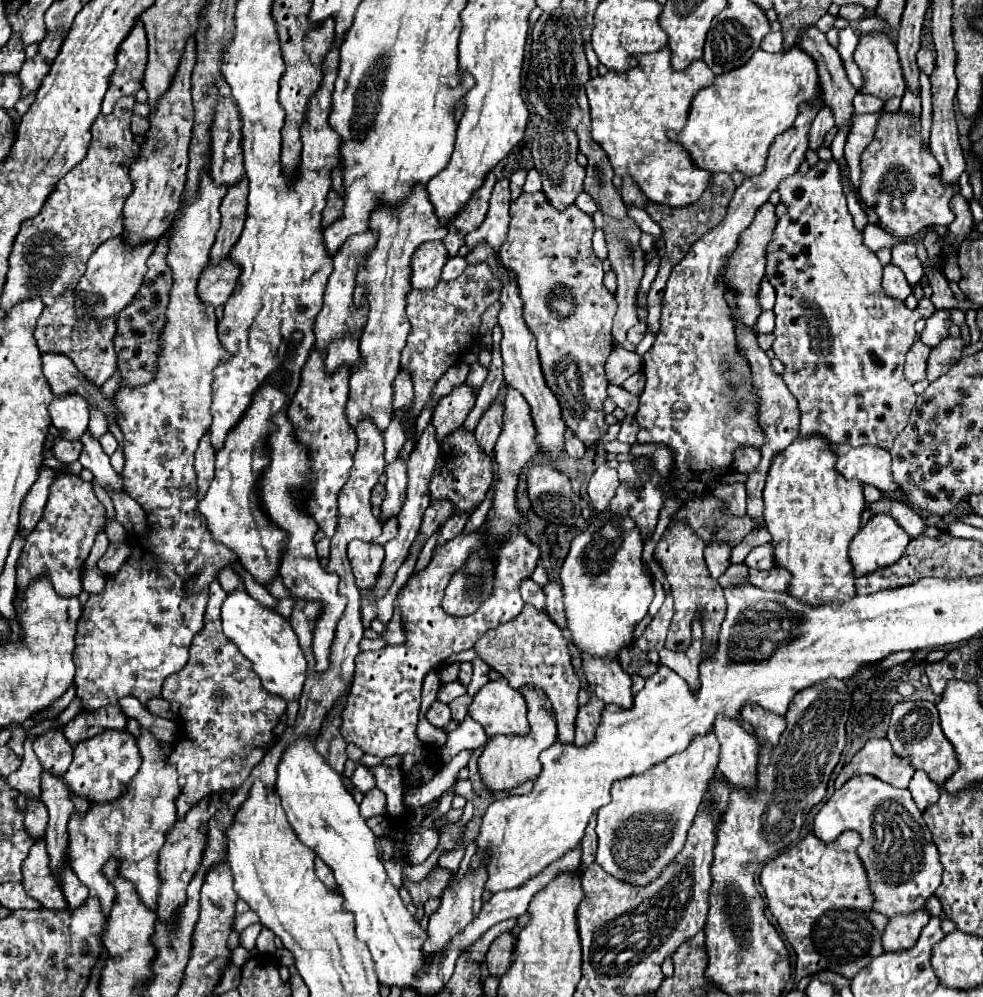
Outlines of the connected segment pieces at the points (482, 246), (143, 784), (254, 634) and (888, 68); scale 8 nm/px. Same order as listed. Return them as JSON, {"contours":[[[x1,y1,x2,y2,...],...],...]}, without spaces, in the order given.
{"contours":[[[478,243,468,255,468,263,486,263,490,267,490,271,494,273,496,279,502,281,502,293,500,293,500,313,498,313,498,325,502,327,504,335,502,335,502,359,504,359,504,381,518,389,526,399,528,399,528,405,532,407,532,419,534,419,534,425,536,425,536,439,540,443,540,449,552,457,552,459,560,459,564,455,562,447,564,447,564,431,566,431,566,425,562,423,562,417,560,417,560,407,558,407,558,399,554,397,554,393,548,389,546,381,544,381,544,375,542,375,542,369,540,369,540,359,538,359,538,351,536,351,536,339,532,335,532,331,528,329,524,317,522,317,522,299,520,299,520,293,518,293,518,283,512,281,508,277,508,271,496,263,496,257,494,257,494,249,488,245,488,243]],[[142,727,140,735,136,737,136,745,140,749,142,755,142,765,138,769,138,773,134,775,134,779,130,781,130,785,126,787,126,791,108,803,90,803,86,813,74,813,70,817,68,823,68,839,70,839,70,867,72,871,78,875,78,879,90,889,90,897,98,897,102,903,102,913,108,917,112,903,114,903,114,887,106,881,106,877,102,875,102,865,114,857,120,859,120,875,128,881,134,883,142,903,148,909,156,909,156,901,158,901,158,891,160,891,160,877,158,877,158,853,166,841,166,831,170,829,170,825,174,825,176,821,176,797,180,793,178,787,178,771,174,765,168,765,168,757,162,749,162,743,150,733,150,729]],[[236,591,226,597,222,607,222,625,230,641,234,641,240,653,252,663,252,669,258,673,264,689,268,693,280,695,284,701,298,701,302,695,306,659,298,645,298,637,292,631,288,619,278,615,272,609,262,607,246,591]],[[874,31,860,35,854,51,854,63,866,79,862,93,870,93,884,101,904,95,906,81,902,77,896,43,890,43,886,33]]]}

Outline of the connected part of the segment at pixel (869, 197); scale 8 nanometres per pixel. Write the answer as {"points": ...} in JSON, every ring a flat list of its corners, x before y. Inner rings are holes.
{"points":[[902,111,882,113,874,139,862,153,860,169,862,201,878,215,878,225,884,231,896,233,896,237,910,237,926,225,950,225,954,221,948,203,960,187,958,183,942,183,940,165,932,151,922,143,920,119,912,119,912,115]]}

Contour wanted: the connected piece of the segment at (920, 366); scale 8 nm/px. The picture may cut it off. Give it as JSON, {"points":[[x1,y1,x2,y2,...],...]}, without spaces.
{"points":[[916,341,912,345,912,349,906,355,906,367,904,367,904,375,910,383,922,381,926,379,926,359,928,359,930,347,926,347,922,341]]}

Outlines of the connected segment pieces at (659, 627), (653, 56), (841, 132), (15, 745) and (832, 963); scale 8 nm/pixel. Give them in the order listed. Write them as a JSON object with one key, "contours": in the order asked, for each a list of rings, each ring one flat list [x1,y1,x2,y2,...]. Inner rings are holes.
{"contours":[[[666,595,666,601,662,605,662,609,658,611,658,615,652,619,652,623,646,627,646,631,642,633,642,637,636,641,636,645,644,651,660,651,664,647,664,641,666,641,666,633,668,633,668,627,670,627,670,621,672,621,672,615,674,615,674,609,672,609,672,597]],[[670,49,636,55,638,65,630,71,608,71,590,79,586,87,592,139,606,151,616,175,630,175,652,203,684,207,700,199,706,189,708,171,694,167,688,151,666,137,666,129,682,129,694,95,714,81,714,73,702,59,694,61,684,71,674,71,670,65]],[[846,125,846,127,842,127,842,129,838,129,838,133,836,133,836,137,834,137,832,145,830,145,834,159,840,159,840,157,844,157,844,143,846,143,848,131,850,131,850,127,848,127,848,125]],[[10,723,8,727,6,727,8,731,12,731,12,737,10,737,10,741,8,741,8,747,18,755,18,757,22,757,24,755,24,739,26,739,26,733,22,731,22,725,18,725,18,723]],[[844,831,832,843,824,843,814,833,808,833,806,839,798,841,782,855,770,859,760,873,760,883,768,899,768,909,796,953,796,981,806,975,814,975,822,969,834,969,852,979,874,957,884,953,880,939,888,919,872,911,874,899,870,899,866,869,862,867,862,861,856,855,858,843,860,835,856,831]]]}

